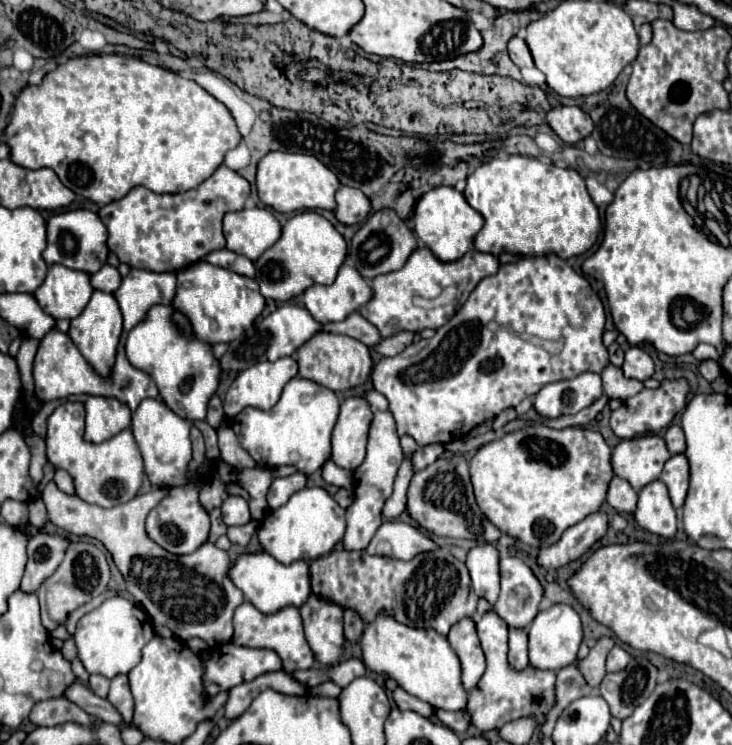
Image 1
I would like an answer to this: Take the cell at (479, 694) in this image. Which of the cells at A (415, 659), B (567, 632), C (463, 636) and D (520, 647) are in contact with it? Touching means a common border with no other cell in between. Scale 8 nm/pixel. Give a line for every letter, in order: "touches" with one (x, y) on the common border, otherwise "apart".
A: touches (467, 699)
B: touches (542, 669)
C: touches (483, 655)
D: touches (507, 656)

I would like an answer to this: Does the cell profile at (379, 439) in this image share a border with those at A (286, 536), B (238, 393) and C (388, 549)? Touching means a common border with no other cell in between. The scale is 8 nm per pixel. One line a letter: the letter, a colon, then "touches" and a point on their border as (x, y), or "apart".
A: touches (345, 526)
B: apart
C: touches (374, 534)

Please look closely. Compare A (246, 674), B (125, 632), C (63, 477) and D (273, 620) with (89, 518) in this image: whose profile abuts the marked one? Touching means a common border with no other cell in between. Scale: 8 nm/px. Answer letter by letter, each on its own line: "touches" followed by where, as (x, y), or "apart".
A: touches (220, 644)
B: touches (143, 609)
C: touches (60, 488)
D: touches (232, 619)

